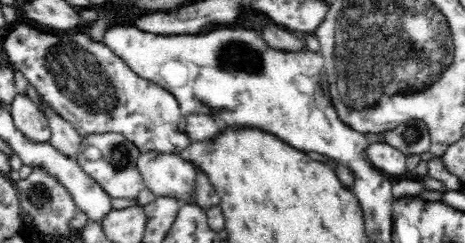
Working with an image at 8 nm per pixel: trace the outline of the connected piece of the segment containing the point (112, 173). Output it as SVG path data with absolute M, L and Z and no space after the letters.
M101 133L83 137L80 153L78 153L76 160L82 171L87 176L92 177L96 183L100 184L100 187L110 198L134 200L137 199L138 193L146 188L146 184L137 166L137 159L140 155L142 153L138 146L129 139L126 139L121 133Z

